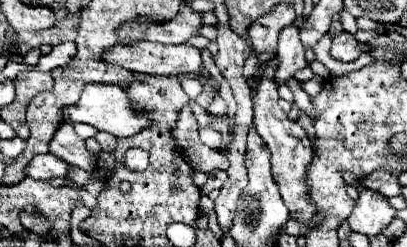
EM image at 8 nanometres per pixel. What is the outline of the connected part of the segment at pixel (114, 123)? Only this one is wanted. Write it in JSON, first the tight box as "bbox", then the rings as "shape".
{"bbox":[64,85,148,137],"shape":[[[86,85],[86,89],[80,95],[80,101],[72,107],[66,107],[64,111],[66,121],[80,121],[88,123],[98,131],[106,131],[114,137],[132,137],[148,127],[148,117],[144,113],[138,113],[134,103],[128,99],[126,91],[120,85]]]}

